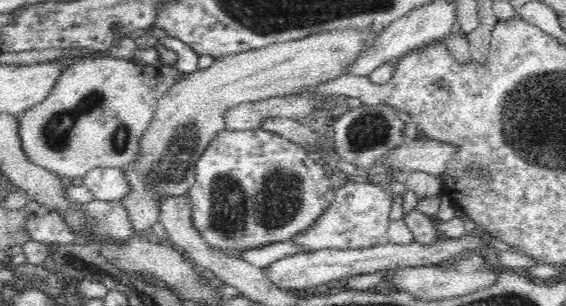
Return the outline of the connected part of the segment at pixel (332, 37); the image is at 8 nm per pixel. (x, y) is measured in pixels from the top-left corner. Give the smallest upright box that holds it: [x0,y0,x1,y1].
[120,30,379,235]

